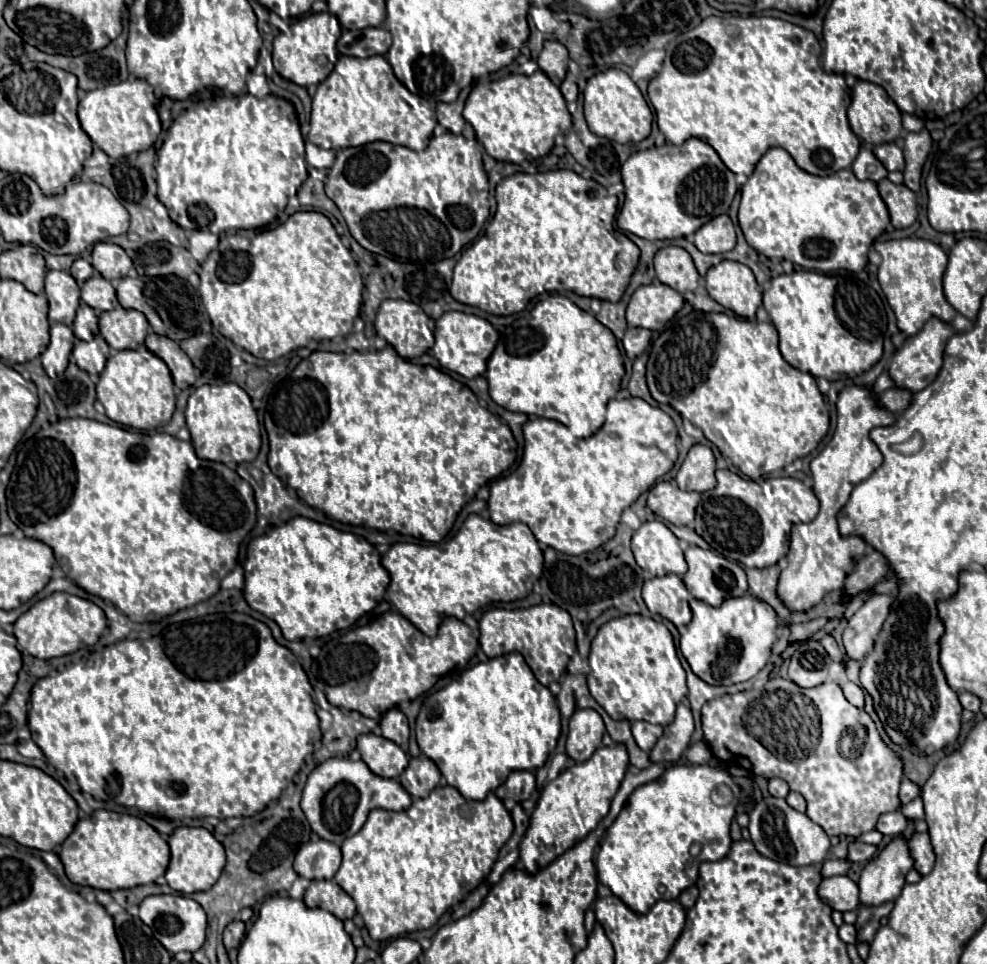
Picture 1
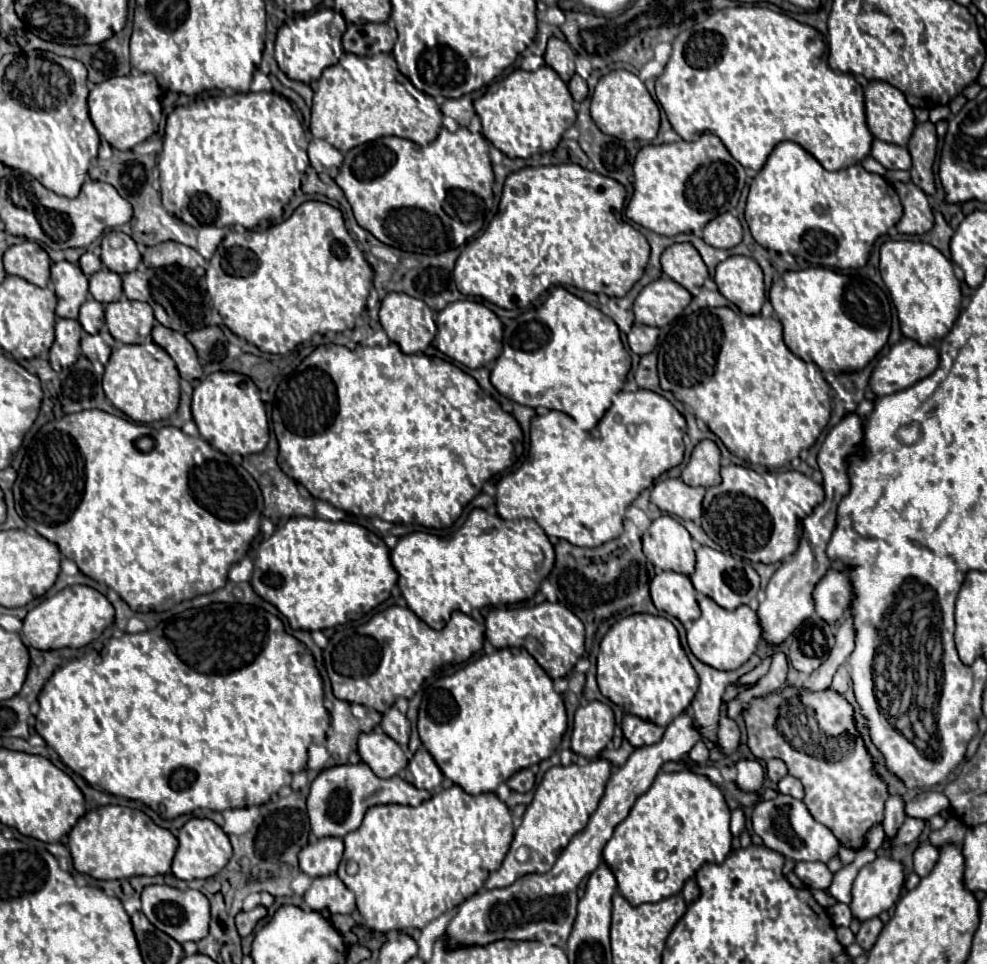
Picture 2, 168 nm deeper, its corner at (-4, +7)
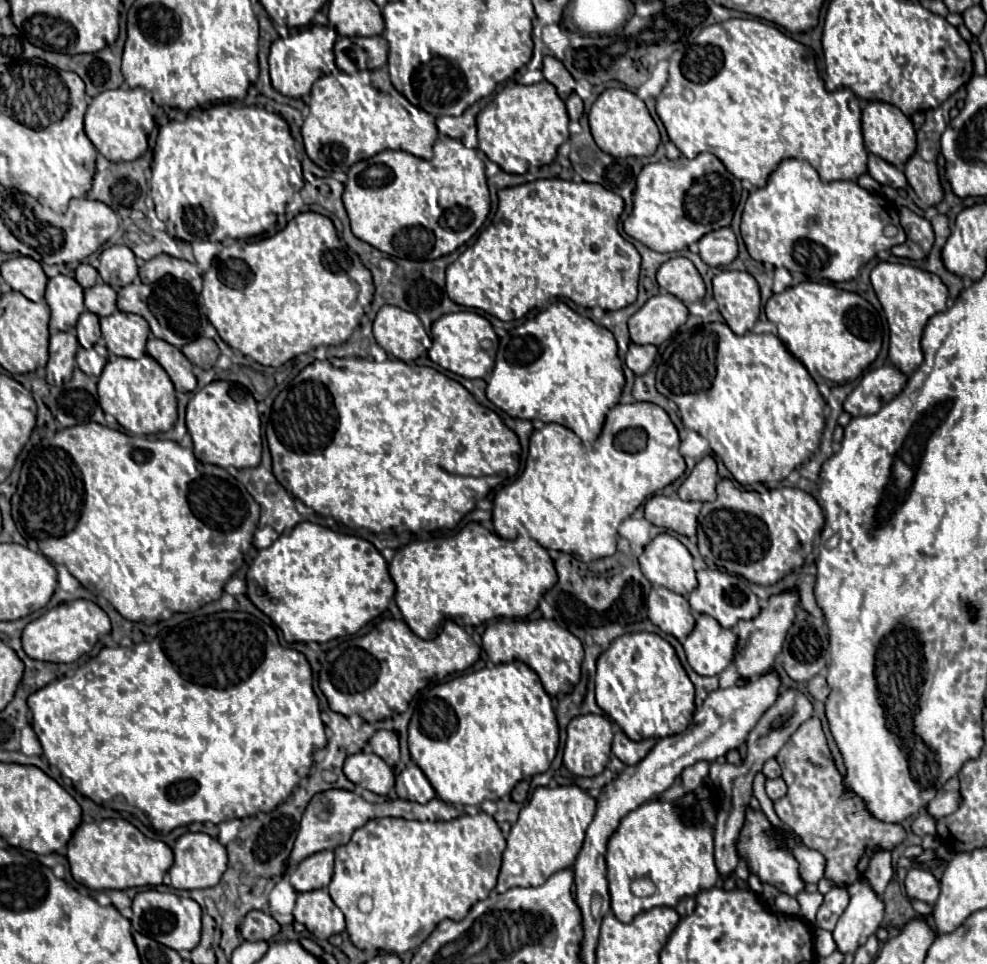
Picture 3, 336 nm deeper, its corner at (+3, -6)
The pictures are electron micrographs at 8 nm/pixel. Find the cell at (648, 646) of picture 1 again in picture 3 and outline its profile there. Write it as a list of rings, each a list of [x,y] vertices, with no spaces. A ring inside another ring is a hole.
[[[627,633],[615,639],[607,651],[597,659],[597,677],[595,677],[595,695],[597,705],[623,729],[631,741],[639,739],[661,739],[685,731],[693,721],[695,711],[695,687],[687,677],[675,649],[669,641],[655,633]]]

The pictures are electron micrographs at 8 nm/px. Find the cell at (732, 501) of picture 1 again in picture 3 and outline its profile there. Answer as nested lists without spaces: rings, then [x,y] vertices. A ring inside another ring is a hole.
[[[721,479],[717,483],[717,499],[703,503],[699,513],[699,553],[705,559],[711,559],[719,569],[741,575],[747,581],[765,587],[781,581],[787,573],[801,567],[813,549],[815,535],[821,531],[825,515],[811,493],[795,487],[789,487],[789,491],[781,493],[785,495],[781,495],[781,499],[775,503],[777,517],[769,517],[759,493],[741,491],[729,479]],[[791,497],[795,499],[795,511],[791,507]],[[781,513],[785,513],[787,519],[781,519]]]

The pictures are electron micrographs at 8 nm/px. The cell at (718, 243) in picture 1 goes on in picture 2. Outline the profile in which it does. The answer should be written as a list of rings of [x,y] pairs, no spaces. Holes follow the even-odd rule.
[[[726,212],[704,226],[704,242],[714,248],[734,248],[742,240],[740,220]]]

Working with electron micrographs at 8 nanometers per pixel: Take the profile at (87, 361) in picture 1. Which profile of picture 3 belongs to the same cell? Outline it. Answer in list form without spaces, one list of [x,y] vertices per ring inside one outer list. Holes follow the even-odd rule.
[[[96,344],[92,348],[79,348],[76,361],[77,366],[87,375],[99,377],[107,363],[108,351],[105,346]]]

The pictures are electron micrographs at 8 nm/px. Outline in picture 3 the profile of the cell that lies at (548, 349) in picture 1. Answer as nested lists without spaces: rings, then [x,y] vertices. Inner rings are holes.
[[[557,301],[537,317],[527,319],[525,323],[509,331],[509,339],[499,347],[495,369],[487,381],[487,399],[511,417],[559,423],[571,429],[583,441],[595,441],[603,429],[607,411],[619,403],[625,385],[622,364],[611,331],[607,331],[605,327],[601,329],[601,325],[593,323],[587,317],[581,317],[565,303]]]

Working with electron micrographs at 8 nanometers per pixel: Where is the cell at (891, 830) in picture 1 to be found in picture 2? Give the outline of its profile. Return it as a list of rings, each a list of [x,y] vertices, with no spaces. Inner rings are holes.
[[[922,792],[906,804],[906,816],[928,820],[930,816],[938,814],[940,810],[944,810],[948,806],[950,806],[950,802],[944,794],[940,794],[940,792]]]

